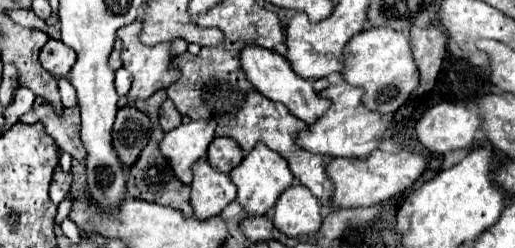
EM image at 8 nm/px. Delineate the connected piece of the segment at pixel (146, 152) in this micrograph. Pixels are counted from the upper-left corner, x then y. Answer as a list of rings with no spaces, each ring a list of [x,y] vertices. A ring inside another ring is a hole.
[[[158,90],[152,98],[148,100],[140,100],[136,102],[136,108],[140,108],[142,112],[148,114],[150,122],[152,122],[152,136],[150,136],[150,142],[148,146],[142,150],[138,162],[130,168],[130,174],[128,174],[128,194],[132,198],[138,198],[138,200],[146,200],[146,202],[154,202],[154,204],[164,204],[164,206],[170,206],[174,210],[180,210],[186,218],[192,218],[194,212],[192,208],[188,206],[188,196],[190,196],[190,186],[182,186],[176,176],[172,174],[166,158],[160,154],[158,150],[158,142],[162,140],[164,132],[160,130],[160,124],[158,124],[158,106],[162,106],[162,102],[166,100],[166,92],[164,90]]]

